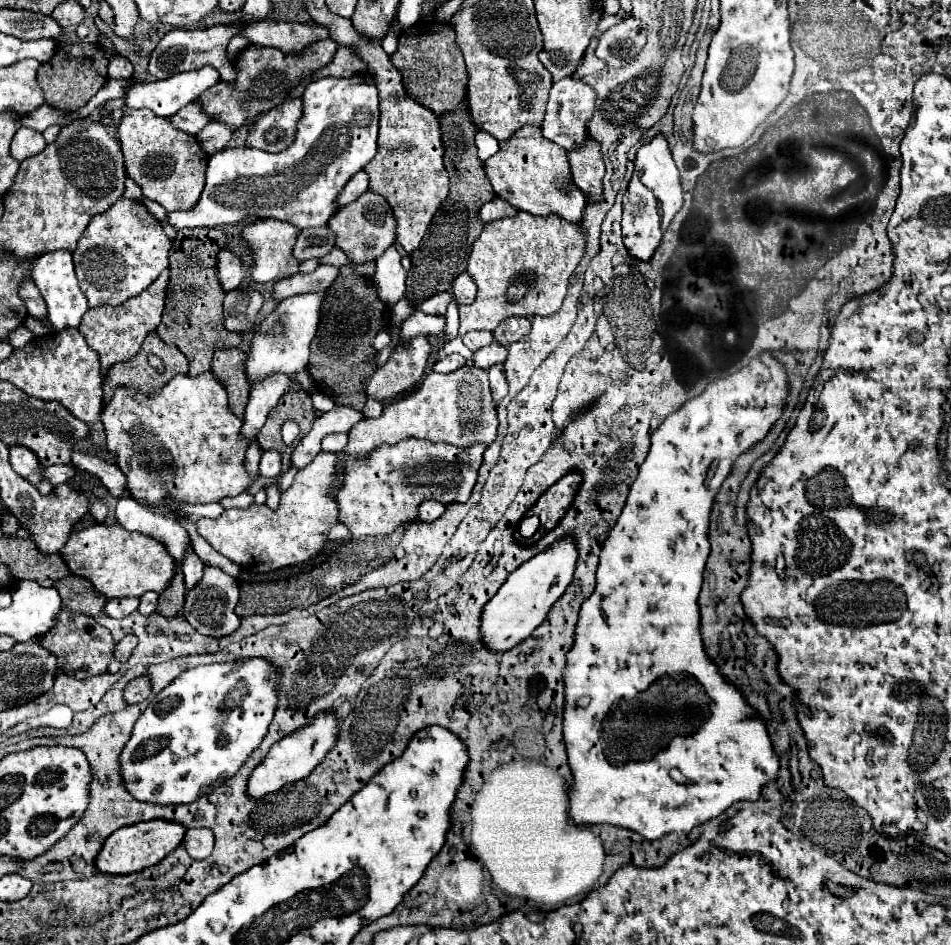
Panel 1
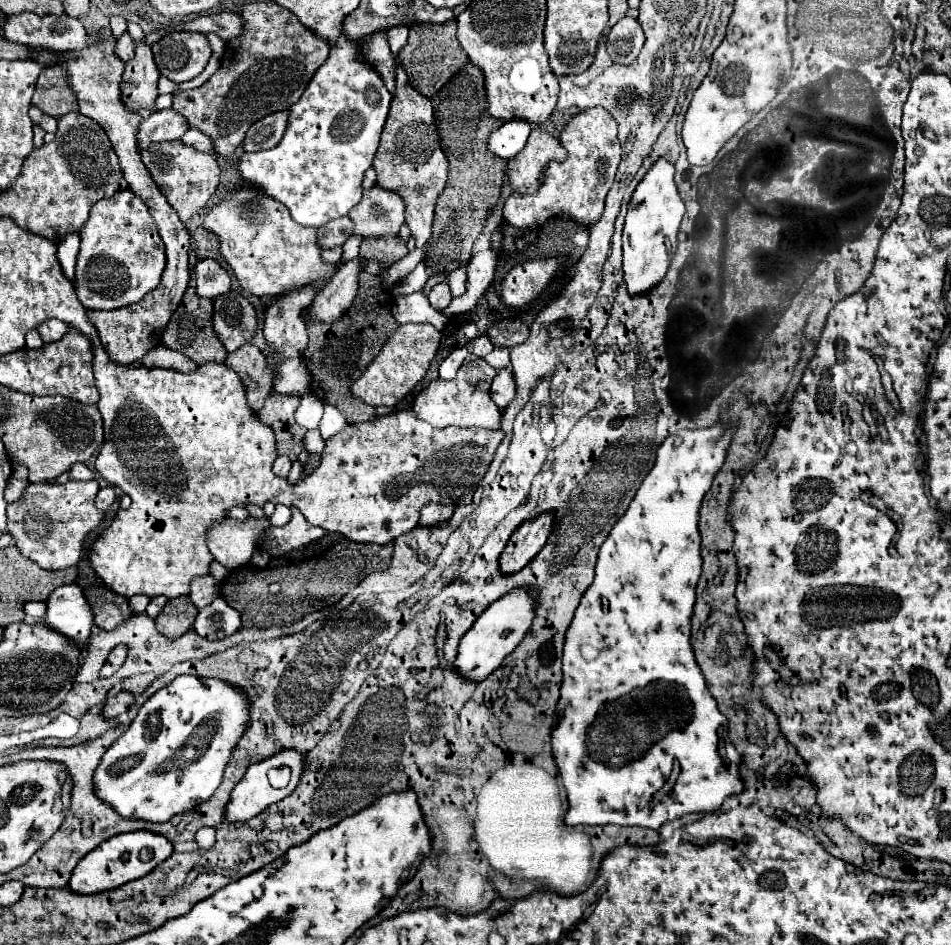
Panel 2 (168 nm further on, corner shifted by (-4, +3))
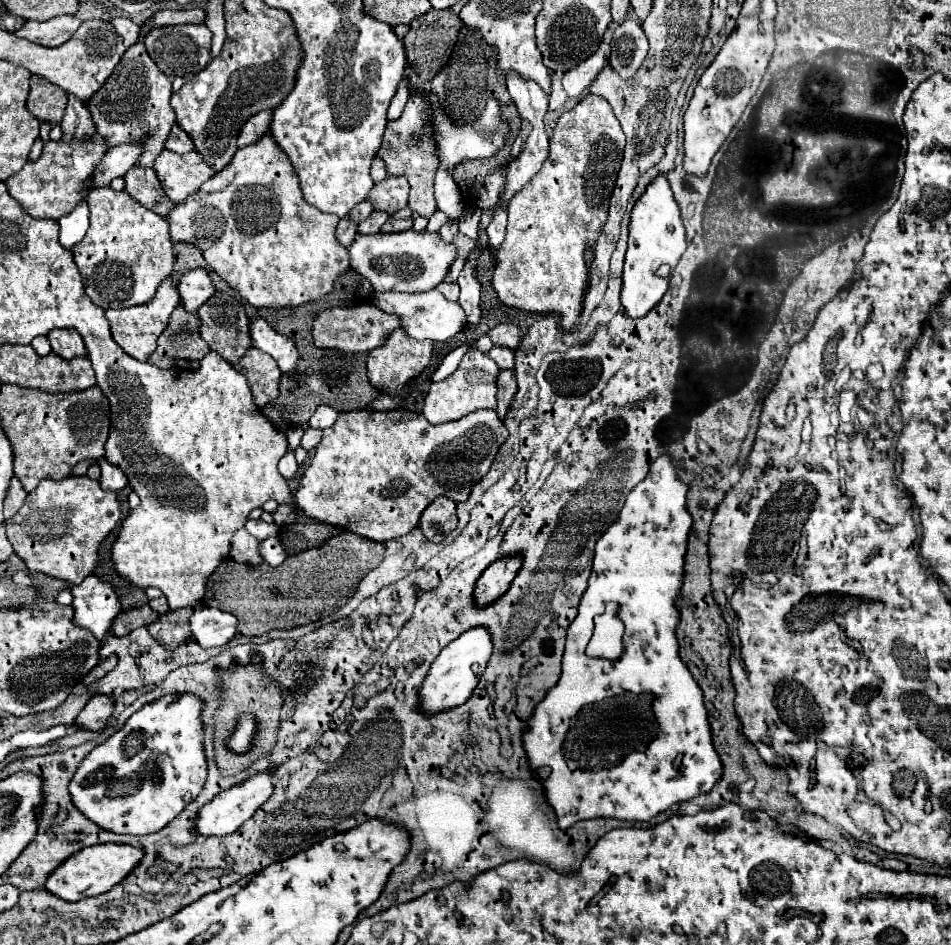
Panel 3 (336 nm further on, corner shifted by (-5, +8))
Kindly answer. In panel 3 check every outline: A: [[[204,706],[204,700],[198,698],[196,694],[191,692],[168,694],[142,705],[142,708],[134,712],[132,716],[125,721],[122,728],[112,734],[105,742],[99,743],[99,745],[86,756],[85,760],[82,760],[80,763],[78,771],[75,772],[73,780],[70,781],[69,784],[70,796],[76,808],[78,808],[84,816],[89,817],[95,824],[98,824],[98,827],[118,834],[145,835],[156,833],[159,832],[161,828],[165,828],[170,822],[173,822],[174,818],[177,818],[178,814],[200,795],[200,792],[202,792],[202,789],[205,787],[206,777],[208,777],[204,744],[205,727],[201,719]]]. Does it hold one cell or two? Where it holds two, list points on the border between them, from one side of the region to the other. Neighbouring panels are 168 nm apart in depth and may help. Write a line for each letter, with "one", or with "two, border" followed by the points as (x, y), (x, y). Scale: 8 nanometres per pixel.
A: one

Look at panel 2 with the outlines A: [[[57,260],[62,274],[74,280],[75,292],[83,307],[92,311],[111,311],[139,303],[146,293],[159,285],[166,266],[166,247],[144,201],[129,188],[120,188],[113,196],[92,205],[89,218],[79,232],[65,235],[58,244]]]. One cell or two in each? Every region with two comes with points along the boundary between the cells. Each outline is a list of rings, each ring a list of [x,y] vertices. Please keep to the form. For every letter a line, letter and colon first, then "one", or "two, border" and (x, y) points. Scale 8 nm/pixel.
A: two, border (78, 232), (79, 247), (74, 265), (74, 279)

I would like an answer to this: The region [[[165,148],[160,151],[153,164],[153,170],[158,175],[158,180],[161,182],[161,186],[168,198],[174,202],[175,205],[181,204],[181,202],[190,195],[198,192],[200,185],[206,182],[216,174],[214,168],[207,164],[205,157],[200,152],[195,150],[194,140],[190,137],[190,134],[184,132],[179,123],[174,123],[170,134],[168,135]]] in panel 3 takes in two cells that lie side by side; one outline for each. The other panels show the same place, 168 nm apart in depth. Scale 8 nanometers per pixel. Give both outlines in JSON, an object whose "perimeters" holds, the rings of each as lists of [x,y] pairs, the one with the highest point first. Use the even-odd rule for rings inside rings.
{"perimeters":[[[[178,122],[174,123],[172,129],[170,129],[170,134],[164,146],[168,150],[171,150],[171,152],[177,152],[178,154],[191,152],[195,149],[194,140],[192,140],[190,134],[182,130]]],[[[163,148],[153,164],[153,170],[156,171],[166,196],[175,205],[198,192],[200,185],[216,174],[205,157],[195,149],[178,154]]]]}

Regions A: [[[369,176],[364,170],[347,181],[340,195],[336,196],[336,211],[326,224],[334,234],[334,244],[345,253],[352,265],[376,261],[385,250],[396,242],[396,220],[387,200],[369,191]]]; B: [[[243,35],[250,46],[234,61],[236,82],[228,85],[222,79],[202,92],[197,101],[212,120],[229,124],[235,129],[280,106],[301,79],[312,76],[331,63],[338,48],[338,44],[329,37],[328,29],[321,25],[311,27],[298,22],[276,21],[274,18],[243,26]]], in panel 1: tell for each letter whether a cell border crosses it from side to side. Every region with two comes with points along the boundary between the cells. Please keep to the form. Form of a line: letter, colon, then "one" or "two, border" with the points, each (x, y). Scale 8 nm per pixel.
A: two, border (368, 191), (365, 191), (346, 205), (337, 208)
B: two, border (328, 38), (314, 40), (298, 53), (284, 53), (276, 47), (257, 43), (250, 44)

